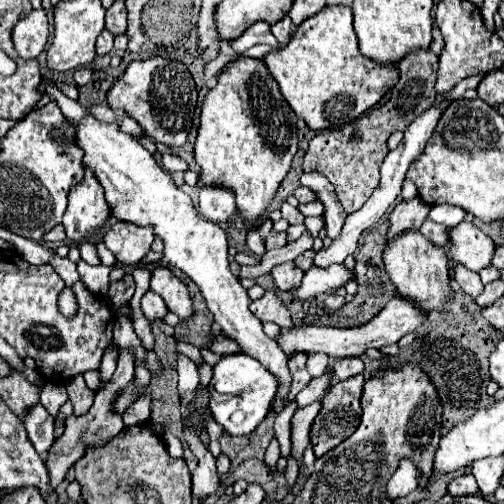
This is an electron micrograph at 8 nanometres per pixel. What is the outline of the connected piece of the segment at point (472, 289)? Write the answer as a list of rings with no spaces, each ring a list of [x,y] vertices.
[[[462,264],[456,266],[456,272],[454,272],[454,280],[460,284],[460,288],[470,296],[470,298],[478,298],[484,284],[480,280],[480,276],[468,268],[464,268]]]

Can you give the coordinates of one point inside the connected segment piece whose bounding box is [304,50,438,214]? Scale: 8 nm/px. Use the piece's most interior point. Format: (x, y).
(350, 158)

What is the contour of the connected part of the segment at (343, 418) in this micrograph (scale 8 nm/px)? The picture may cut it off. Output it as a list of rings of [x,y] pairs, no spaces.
[[[352,376],[344,382],[336,382],[334,386],[330,386],[330,390],[326,392],[326,396],[322,398],[322,410],[318,412],[314,424],[312,424],[312,432],[310,432],[310,440],[314,444],[314,452],[316,456],[324,456],[328,450],[336,448],[344,438],[352,436],[354,430],[360,424],[360,396],[362,396],[362,386],[364,386],[364,376]]]

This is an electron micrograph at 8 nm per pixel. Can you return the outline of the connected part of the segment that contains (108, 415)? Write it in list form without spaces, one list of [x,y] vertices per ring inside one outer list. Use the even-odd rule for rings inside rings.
[[[120,348],[120,350],[118,350],[118,368],[116,368],[112,380],[106,384],[106,388],[102,388],[102,390],[96,392],[94,404],[92,404],[92,408],[90,408],[84,416],[70,416],[70,418],[66,420],[66,430],[64,430],[64,434],[54,442],[54,446],[52,446],[52,448],[48,450],[48,454],[46,454],[46,468],[48,468],[48,474],[50,474],[50,484],[52,484],[54,488],[64,480],[68,468],[70,468],[74,462],[78,462],[88,448],[102,446],[102,444],[110,442],[112,436],[116,436],[118,432],[122,432],[122,428],[124,428],[122,416],[114,412],[112,404],[114,404],[114,398],[118,396],[120,388],[124,388],[132,378],[134,378],[134,354],[132,354],[130,350]]]

